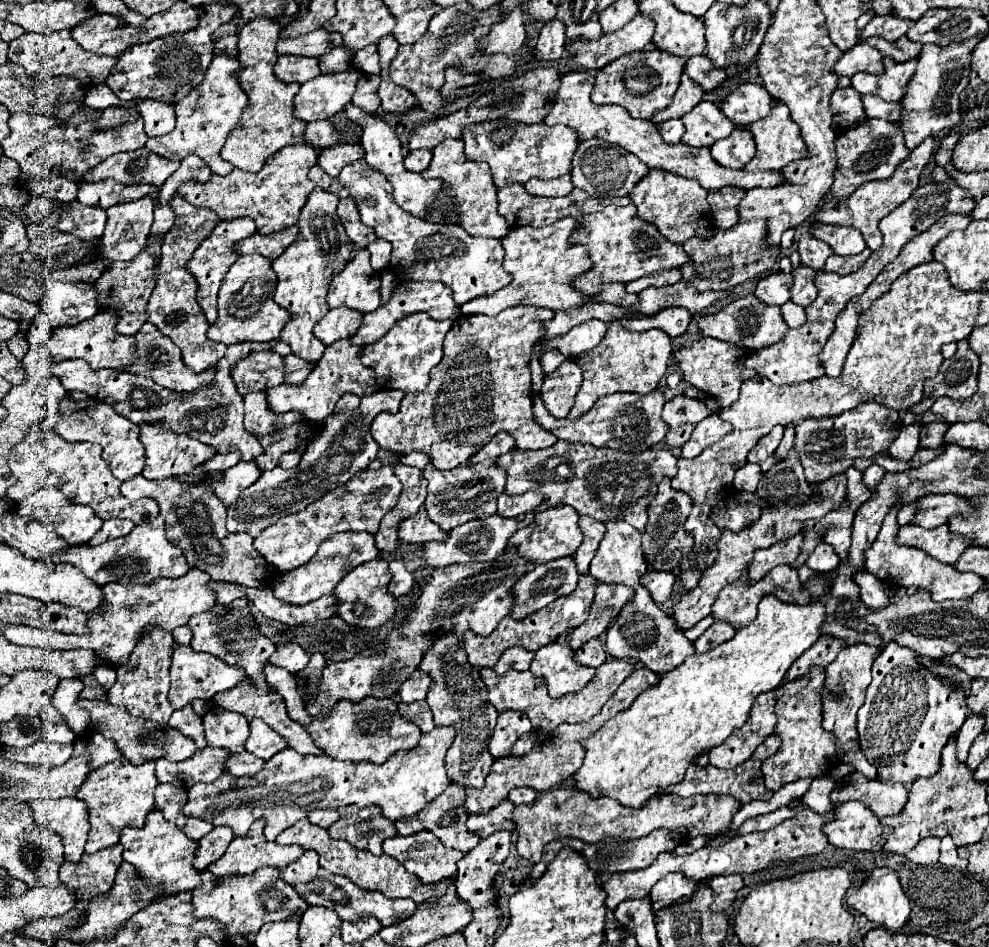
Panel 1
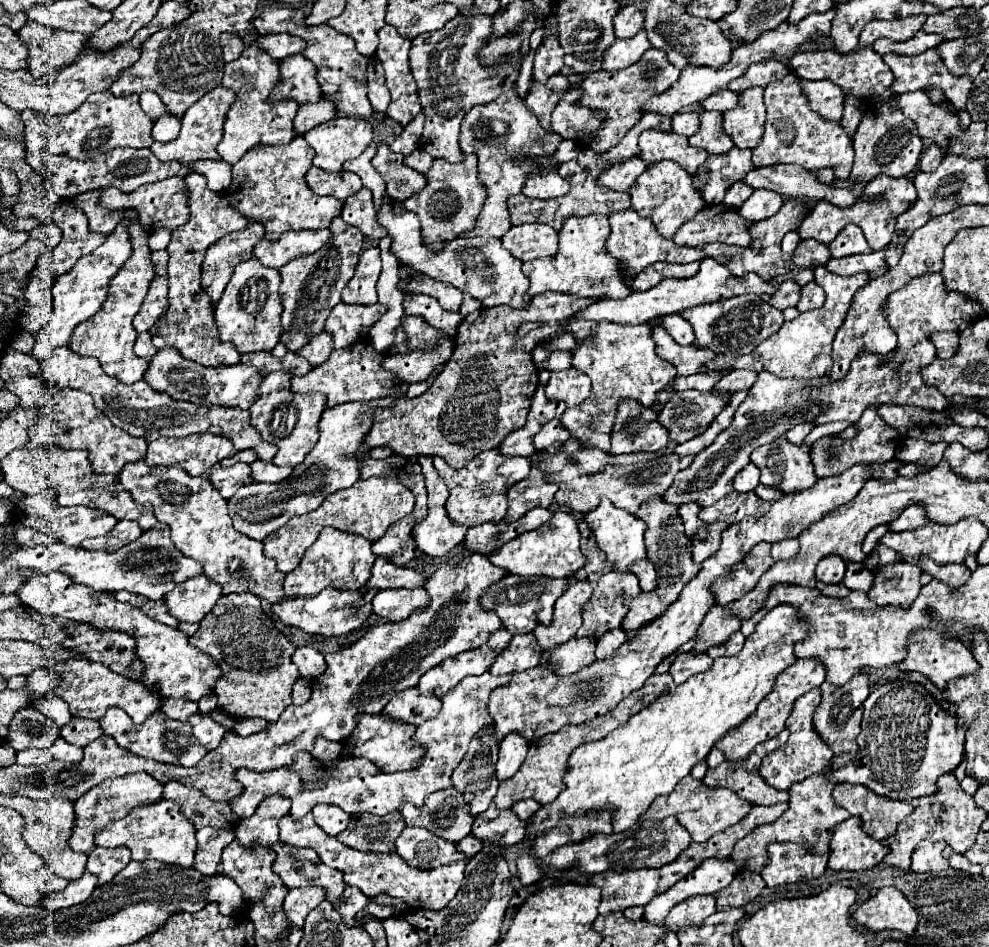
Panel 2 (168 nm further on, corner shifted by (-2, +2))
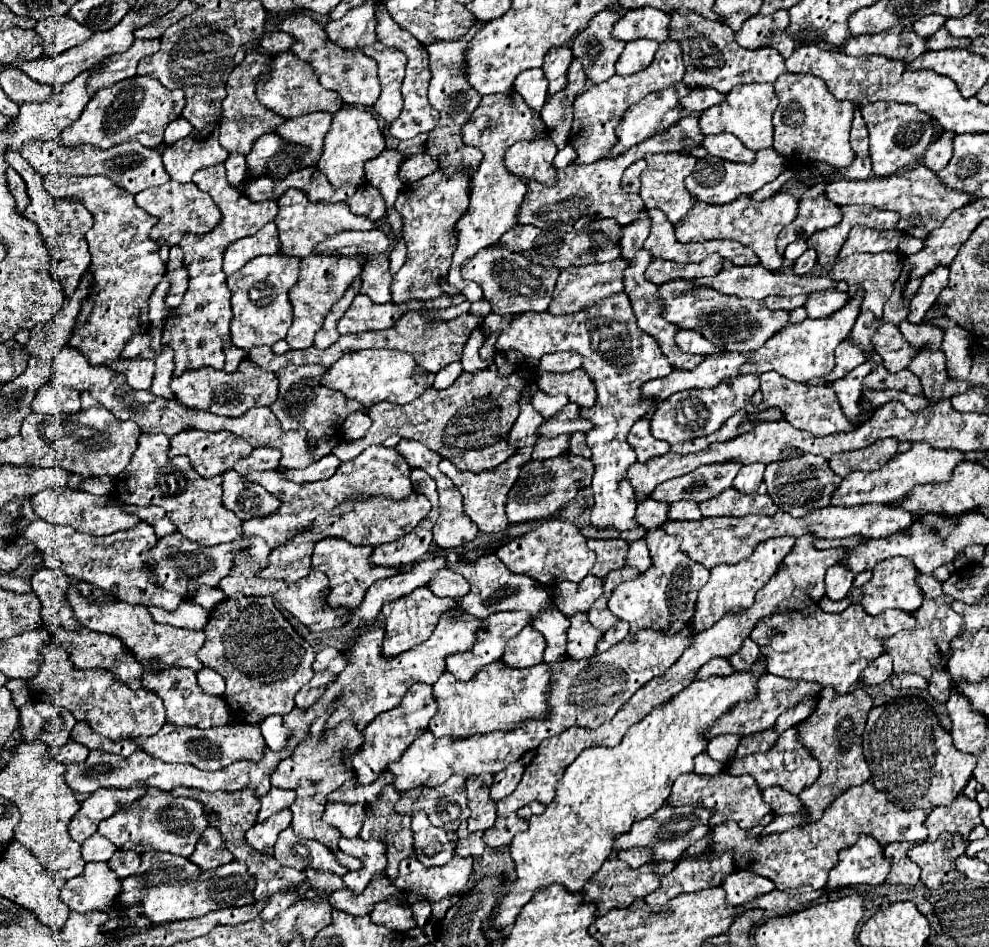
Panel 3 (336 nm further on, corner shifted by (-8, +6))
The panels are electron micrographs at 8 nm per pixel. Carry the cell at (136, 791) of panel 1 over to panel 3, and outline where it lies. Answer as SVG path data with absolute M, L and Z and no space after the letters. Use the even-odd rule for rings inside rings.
M145 787L97 789L81 803L81 809L73 815L69 823L71 839L77 843L83 843L87 837L91 837L97 831L103 819L117 813L117 809L127 809L127 805L131 805L143 793L145 793Z

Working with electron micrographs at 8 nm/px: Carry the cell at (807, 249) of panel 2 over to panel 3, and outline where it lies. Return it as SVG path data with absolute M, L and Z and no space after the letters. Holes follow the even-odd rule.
M807 249L795 263L793 263L793 273L795 275L807 275L817 263L817 253L813 249Z

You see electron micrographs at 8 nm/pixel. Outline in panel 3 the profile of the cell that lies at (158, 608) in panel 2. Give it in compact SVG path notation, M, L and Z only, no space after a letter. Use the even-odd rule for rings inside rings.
M43 519L33 521L23 531L23 537L29 539L31 543L35 543L35 547L45 557L51 555L51 551L57 553L59 563L63 567L67 567L65 571L71 577L93 583L93 585L105 589L109 595L113 595L125 603L131 603L131 605L157 605L157 607L165 607L167 611L173 611L181 603L181 599L183 599L181 595L161 591L161 585L155 585L151 573L145 569L145 561L149 561L149 557L147 557L149 549L153 549L153 545L157 545L157 541L159 541L159 537L155 535L155 531L149 523L139 523L131 529L117 531L107 537L91 537L91 535L79 533L71 527L61 527L61 525L45 527L45 523L47 521L43 521Z

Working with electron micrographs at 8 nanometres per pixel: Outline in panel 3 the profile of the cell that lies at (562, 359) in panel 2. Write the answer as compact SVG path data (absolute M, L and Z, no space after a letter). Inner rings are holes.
M567 351L567 353L553 353L553 355L545 355L541 357L541 371L557 371L557 373L565 373L565 371L575 371L581 367L581 355Z

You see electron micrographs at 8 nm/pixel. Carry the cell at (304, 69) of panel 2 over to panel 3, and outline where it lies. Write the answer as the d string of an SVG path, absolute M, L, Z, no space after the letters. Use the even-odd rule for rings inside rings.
M291 51L275 55L269 65L269 73L257 79L257 99L263 107L279 113L283 119L301 117L301 115L315 113L315 111L335 113L337 109L343 107L341 97L337 93L325 89L317 81L317 75L309 67L309 63L299 61L299 57L295 57L295 53L291 53Z

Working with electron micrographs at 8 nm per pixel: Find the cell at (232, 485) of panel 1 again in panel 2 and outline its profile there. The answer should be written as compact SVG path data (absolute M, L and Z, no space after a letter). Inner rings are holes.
M253 461L251 465L251 479L255 479L257 483L277 483L277 481L285 481L291 475L291 467L277 467L273 463L265 463L265 461Z

